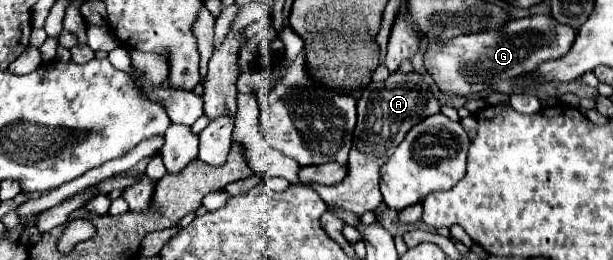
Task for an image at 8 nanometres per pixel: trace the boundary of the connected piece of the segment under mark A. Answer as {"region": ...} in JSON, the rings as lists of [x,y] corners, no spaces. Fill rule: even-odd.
{"region":[[[393,73],[381,83],[369,83],[363,97],[357,103],[357,127],[353,133],[353,147],[349,153],[349,175],[337,185],[311,185],[327,205],[337,205],[355,215],[365,211],[375,211],[383,197],[379,191],[379,167],[393,155],[395,147],[401,143],[405,133],[417,125],[421,119],[439,113],[439,101],[431,95],[425,77],[417,73]]]}

